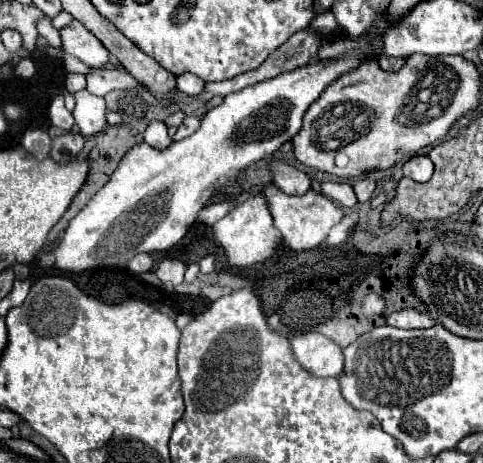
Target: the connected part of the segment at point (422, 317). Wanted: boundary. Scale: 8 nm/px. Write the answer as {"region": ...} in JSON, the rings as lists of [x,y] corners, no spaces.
{"region":[[[401,309],[387,317],[387,325],[399,329],[425,329],[425,327],[433,327],[435,321],[419,309]]]}

